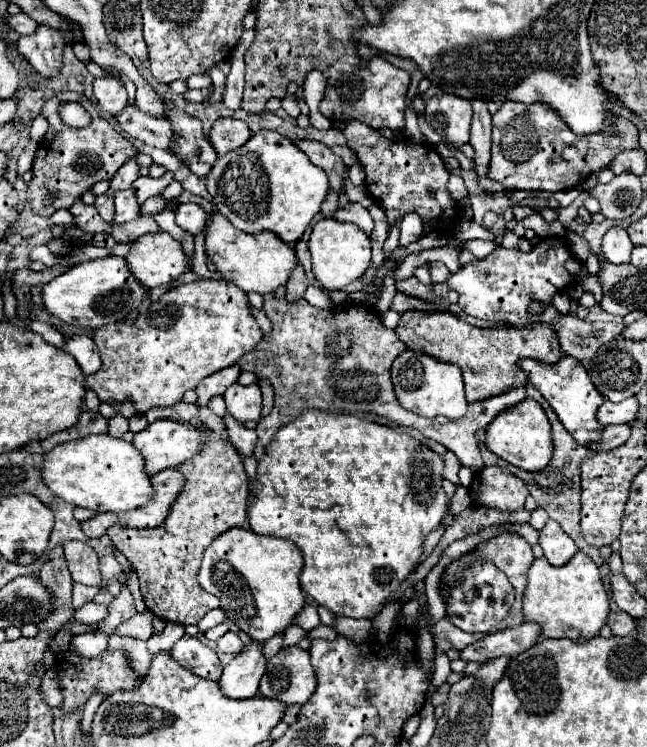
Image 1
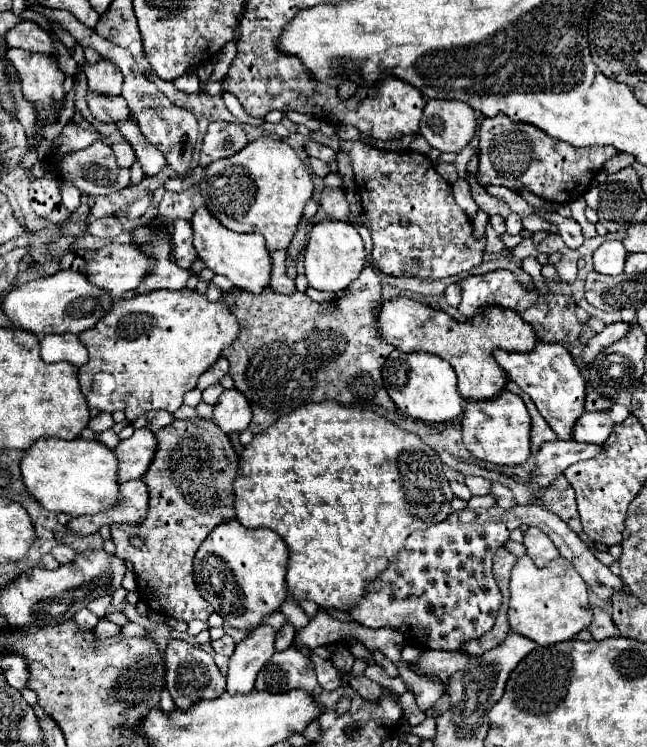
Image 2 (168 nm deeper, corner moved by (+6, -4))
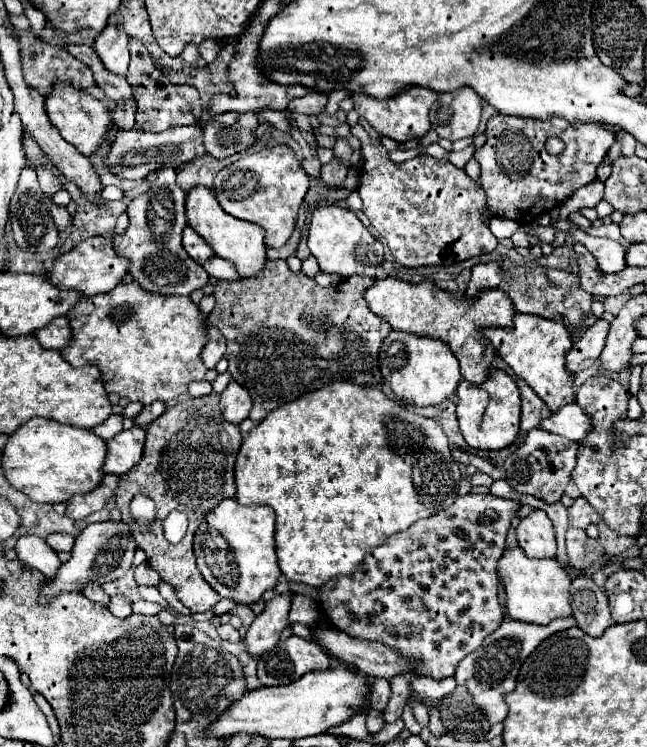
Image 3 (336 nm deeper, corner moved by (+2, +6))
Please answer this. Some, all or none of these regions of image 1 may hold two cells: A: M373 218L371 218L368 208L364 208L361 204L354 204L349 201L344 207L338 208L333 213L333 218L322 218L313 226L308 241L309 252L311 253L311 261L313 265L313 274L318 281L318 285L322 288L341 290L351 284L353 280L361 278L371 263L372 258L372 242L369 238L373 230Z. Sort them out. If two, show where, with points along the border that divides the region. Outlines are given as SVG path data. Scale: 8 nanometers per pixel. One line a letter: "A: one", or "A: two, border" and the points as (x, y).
A: two, border (332, 218), (356, 224), (368, 235)

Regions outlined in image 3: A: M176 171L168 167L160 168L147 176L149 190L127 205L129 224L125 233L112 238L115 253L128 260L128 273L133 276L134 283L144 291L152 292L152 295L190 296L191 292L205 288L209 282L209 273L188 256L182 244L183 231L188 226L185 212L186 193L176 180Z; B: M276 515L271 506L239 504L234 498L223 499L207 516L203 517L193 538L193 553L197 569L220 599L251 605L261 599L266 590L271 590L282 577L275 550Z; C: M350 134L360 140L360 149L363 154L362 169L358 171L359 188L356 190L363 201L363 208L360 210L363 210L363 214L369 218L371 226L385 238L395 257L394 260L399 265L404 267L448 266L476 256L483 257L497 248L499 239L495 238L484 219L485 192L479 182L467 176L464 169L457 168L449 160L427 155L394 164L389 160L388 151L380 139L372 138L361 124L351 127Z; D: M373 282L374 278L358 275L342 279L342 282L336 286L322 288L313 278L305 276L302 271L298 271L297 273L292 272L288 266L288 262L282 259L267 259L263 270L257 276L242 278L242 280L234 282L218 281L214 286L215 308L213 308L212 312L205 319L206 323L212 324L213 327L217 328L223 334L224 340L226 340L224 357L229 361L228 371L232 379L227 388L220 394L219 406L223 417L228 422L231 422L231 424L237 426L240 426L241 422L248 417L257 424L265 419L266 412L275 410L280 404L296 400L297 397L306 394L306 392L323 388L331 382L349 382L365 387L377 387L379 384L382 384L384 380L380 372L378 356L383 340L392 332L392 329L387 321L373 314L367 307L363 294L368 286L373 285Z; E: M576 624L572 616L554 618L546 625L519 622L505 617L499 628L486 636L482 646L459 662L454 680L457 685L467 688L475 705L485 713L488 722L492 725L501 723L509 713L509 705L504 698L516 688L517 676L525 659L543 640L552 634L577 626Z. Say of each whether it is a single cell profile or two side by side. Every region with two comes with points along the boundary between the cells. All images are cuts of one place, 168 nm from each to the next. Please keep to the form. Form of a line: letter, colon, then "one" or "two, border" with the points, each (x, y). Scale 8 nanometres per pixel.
A: one
B: one
C: one
D: two, border (231, 379), (234, 379), (244, 387), (251, 398), (252, 405), (249, 416)
E: one

